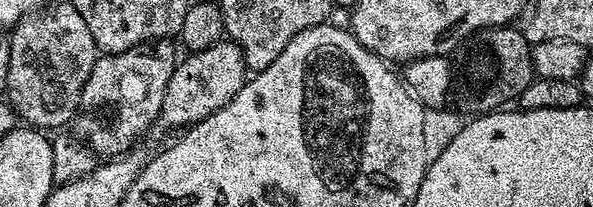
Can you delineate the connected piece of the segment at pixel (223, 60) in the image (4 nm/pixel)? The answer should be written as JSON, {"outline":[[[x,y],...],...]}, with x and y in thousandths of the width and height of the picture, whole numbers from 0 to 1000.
{"outline":[[[386,188],[366,198],[358,227],[351,227],[336,256],[314,266],[302,314],[295,309],[287,343],[283,420],[277,440],[277,498],[270,551],[272,599],[307,604],[305,614],[325,614],[346,565],[356,565],[364,536],[371,536],[400,449],[418,386],[415,290],[408,275],[408,237]]]}

